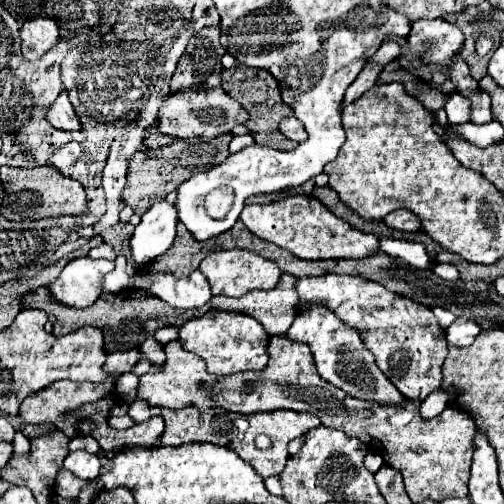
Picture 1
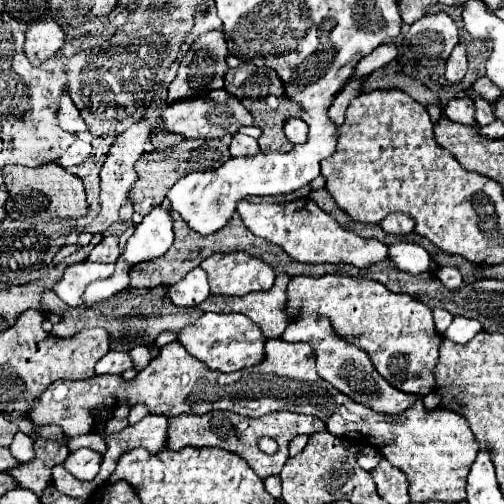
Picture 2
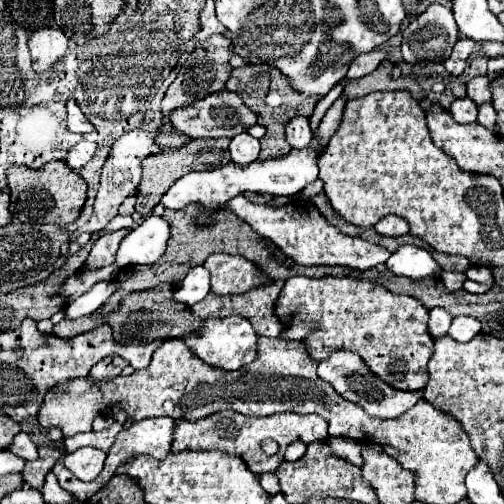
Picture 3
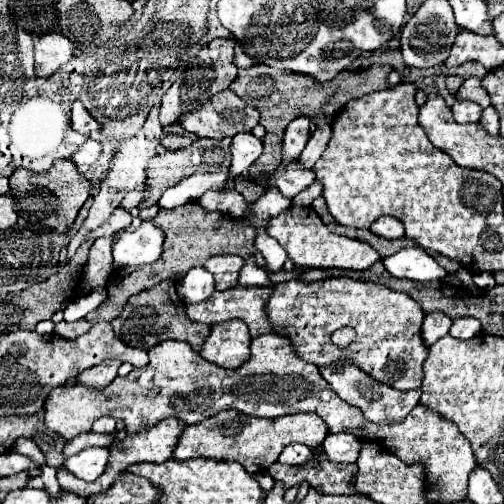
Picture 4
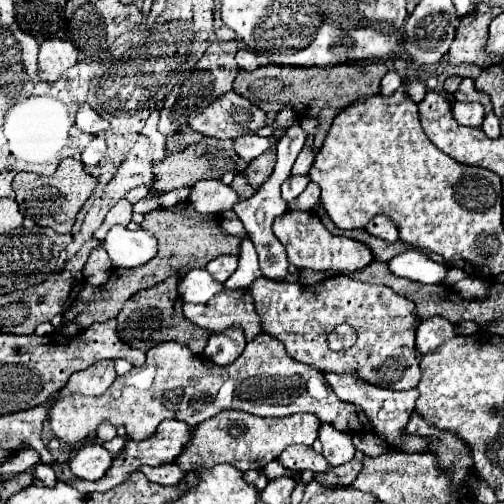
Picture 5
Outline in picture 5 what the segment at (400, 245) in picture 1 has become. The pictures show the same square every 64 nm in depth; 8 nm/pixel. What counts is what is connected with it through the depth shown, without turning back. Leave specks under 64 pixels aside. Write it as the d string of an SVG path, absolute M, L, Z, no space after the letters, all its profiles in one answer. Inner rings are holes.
M406 250L398 256L394 256L388 262L388 268L392 274L410 278L414 282L442 282L448 272L448 268L444 264L430 260L420 250Z

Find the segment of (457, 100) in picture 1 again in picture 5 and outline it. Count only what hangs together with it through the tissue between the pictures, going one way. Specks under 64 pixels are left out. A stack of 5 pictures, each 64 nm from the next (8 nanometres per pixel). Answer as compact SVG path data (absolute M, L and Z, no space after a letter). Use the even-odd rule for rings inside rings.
M456 102L452 106L452 112L456 116L456 122L460 122L462 126L480 126L484 120L484 106L478 102L470 102L470 104Z

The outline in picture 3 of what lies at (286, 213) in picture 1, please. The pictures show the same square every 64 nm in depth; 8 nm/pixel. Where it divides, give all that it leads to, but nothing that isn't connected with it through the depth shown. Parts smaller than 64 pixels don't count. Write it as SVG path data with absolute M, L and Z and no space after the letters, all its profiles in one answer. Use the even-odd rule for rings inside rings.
M236 196L236 200L228 202L228 208L236 212L254 232L258 232L262 238L272 240L288 258L292 258L296 264L304 266L348 266L366 270L376 264L386 264L390 258L390 252L380 244L370 244L362 238L346 236L338 232L332 224L326 222L326 218L318 212L318 208L310 200L296 200L288 202L280 208L270 208L270 204L252 204L244 196Z

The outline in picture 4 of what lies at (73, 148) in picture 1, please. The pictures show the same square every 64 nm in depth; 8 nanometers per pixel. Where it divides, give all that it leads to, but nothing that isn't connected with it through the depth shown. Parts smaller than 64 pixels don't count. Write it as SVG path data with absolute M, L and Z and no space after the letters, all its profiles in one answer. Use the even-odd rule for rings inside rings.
M86 140L76 152L74 156L70 156L70 160L76 164L78 172L86 172L90 168L90 164L94 164L100 156L100 142L94 142L94 140Z

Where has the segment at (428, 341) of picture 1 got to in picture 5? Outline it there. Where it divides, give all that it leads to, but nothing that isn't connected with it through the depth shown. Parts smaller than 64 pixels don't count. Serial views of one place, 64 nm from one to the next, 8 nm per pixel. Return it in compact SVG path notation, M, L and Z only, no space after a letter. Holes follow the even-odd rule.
M334 276L314 286L258 278L250 290L264 332L284 340L294 360L306 362L324 374L352 372L380 388L412 390L418 386L422 354L416 350L416 304L392 288L358 282L348 276ZM338 324L350 324L358 334L356 344L342 352L328 348L328 334Z

